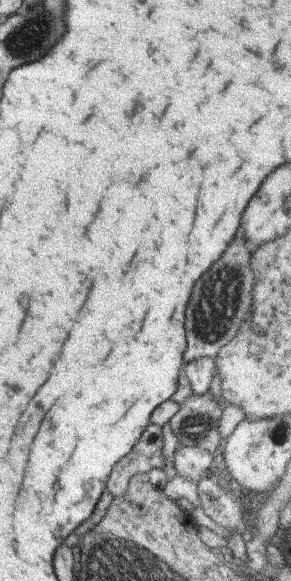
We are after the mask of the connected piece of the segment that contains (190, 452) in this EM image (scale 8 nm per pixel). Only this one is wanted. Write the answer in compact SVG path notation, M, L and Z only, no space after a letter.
M184 446L175 451L174 467L179 476L200 482L209 477L209 469L214 466L214 457L201 446Z

